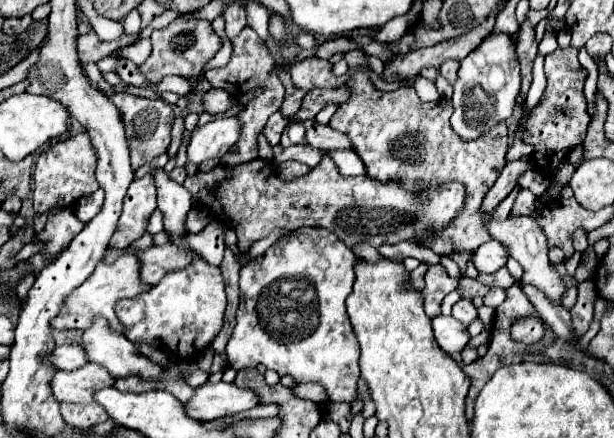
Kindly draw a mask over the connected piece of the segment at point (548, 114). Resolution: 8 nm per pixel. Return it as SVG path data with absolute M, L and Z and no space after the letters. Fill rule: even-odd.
M558 47L556 51L546 55L544 71L548 85L544 89L540 103L534 109L530 109L528 117L522 121L522 129L524 129L522 141L534 147L534 159L538 169L542 169L544 173L548 171L556 173L558 165L564 163L568 153L584 141L586 129L590 125L590 115L584 97L586 69L578 65L578 51L574 47L566 47L566 49ZM542 157L548 161L550 167L542 167Z

